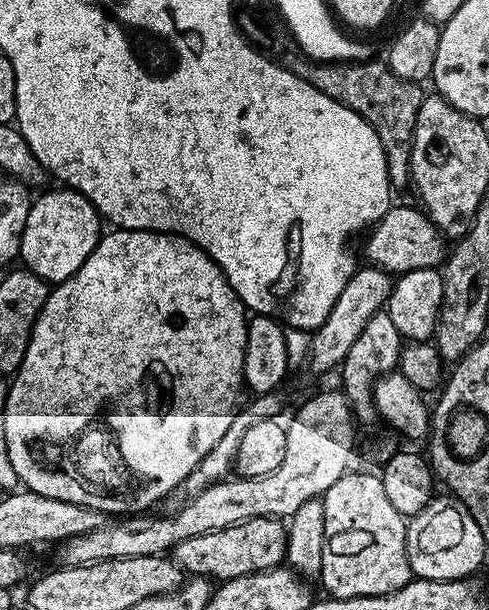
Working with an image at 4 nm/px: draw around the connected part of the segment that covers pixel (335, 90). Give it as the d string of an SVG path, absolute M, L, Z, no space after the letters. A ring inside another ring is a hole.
M303 60L295 65L294 71L297 76L309 82L315 89L321 90L327 97L340 101L342 105L350 106L359 116L365 117L367 123L374 126L383 153L386 155L387 177L390 178L392 189L399 190L399 188L408 187L411 174L412 132L415 129L417 113L425 95L424 89L421 90L422 87L414 81L397 78L382 61L362 61L363 72L367 72L367 76L363 76L363 80L359 80L359 84L355 84L355 72L359 72L359 62L312 62ZM343 76L347 76L347 80L351 80L351 88L347 88L347 84L343 84Z

